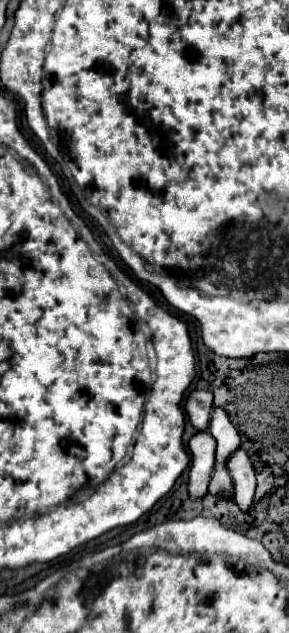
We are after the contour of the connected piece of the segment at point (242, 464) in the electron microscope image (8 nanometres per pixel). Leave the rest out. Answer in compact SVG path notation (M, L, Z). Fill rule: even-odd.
M243 447L229 457L227 469L235 485L233 501L243 513L249 513L249 509L253 507L253 497L255 497L255 469Z

